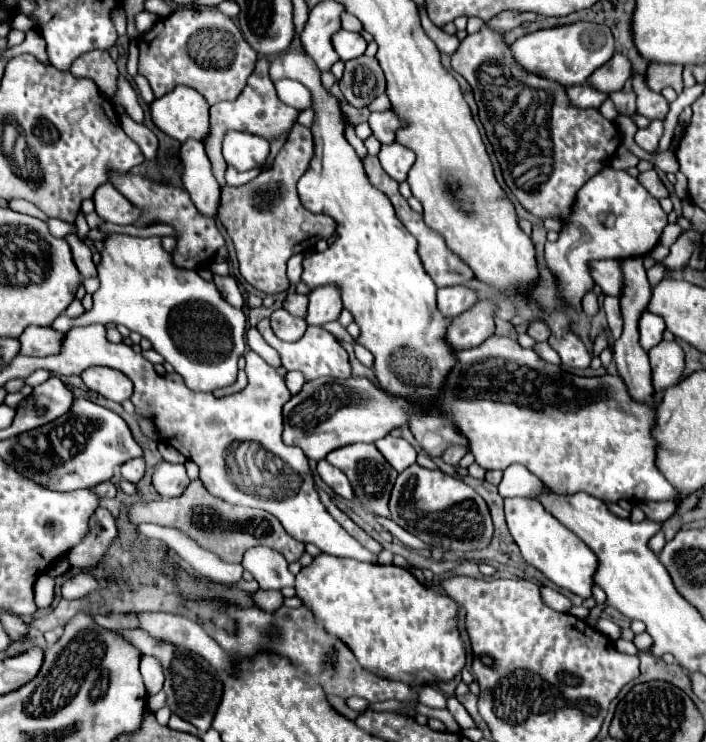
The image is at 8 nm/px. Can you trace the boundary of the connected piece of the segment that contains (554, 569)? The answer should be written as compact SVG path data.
M505 498L504 514L507 527L515 544L521 550L523 560L543 572L551 582L559 588L565 588L581 598L593 596L593 576L597 572L597 556L595 552L583 544L573 532L569 532L557 518L553 518L541 502L529 498Z

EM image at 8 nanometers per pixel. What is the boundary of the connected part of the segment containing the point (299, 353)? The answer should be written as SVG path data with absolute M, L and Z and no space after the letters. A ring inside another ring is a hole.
M267 318L257 324L257 330L267 340L267 344L271 344L279 352L279 356L283 360L283 366L287 370L301 370L307 380L313 380L313 378L319 378L319 376L349 378L349 374L351 374L347 352L341 348L341 344L335 340L335 336L329 334L327 330L323 330L323 328L307 328L307 332L303 334L303 338L299 338L297 342L283 342L283 340L279 340L273 334Z

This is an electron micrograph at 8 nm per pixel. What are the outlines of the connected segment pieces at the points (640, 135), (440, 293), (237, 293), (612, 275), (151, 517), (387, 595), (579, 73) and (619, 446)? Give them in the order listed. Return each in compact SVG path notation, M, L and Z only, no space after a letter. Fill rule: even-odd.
M653 120L647 128L637 130L635 142L637 142L645 152L653 152L653 150L655 150L655 144L659 142L661 136L663 136L663 122L661 122L661 120Z
M461 286L461 288L441 288L441 290L437 290L437 310L443 316L447 316L447 318L455 318L455 316L463 314L475 302L477 302L475 292L469 290L467 286Z
M215 276L213 280L219 288L219 292L225 296L225 300L237 308L243 308L243 294L235 282L233 276Z
M597 260L595 264L591 264L591 276L601 286L603 294L615 298L623 296L625 280L621 270L621 260Z
M199 478L191 480L187 490L177 498L163 498L159 502L133 502L129 506L127 518L135 526L143 522L153 522L159 526L177 528L185 532L191 540L195 540L201 548L217 554L223 562L229 562L229 564L241 562L243 554L253 546L273 548L279 554L283 554L287 562L297 562L299 556L303 554L303 544L293 540L285 532L285 528L281 528L281 522L277 522L269 512L229 504L209 494Z
M319 554L309 566L301 568L295 590L303 604L313 610L317 620L323 620L325 630L333 632L337 638L345 640L349 648L353 648L353 654L363 668L375 670L385 678L407 682L417 690L421 684L429 684L431 680L451 680L465 666L465 648L457 632L455 600L433 588L421 586L405 568Z
M575 22L567 26L525 34L511 44L511 54L513 60L527 72L559 82L563 86L575 86L575 84L583 84L593 74L593 70L603 66L613 56L613 36L607 26L599 24L597 30L597 24ZM581 34L583 34L583 44L581 44Z
M491 336L477 348L455 352L455 366L445 376L439 396L427 412L429 416L443 416L469 440L469 450L481 468L505 470L511 464L523 464L559 496L583 490L603 502L617 502L621 498L633 502L675 498L675 488L661 478L655 466L655 442L651 438L655 420L653 400L637 404L627 394L619 376L575 376L545 362L533 350L521 348L511 338Z

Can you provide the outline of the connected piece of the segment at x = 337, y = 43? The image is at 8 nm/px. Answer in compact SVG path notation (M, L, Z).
M339 30L333 36L333 48L339 54L339 58L347 62L347 60L353 60L355 56L363 56L367 50L367 42L361 34Z

